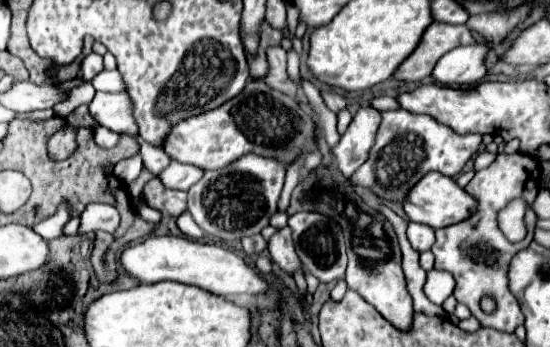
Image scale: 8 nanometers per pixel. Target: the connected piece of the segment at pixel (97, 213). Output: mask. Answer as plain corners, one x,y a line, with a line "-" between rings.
93,202
87,204
83,214
81,214
81,224
79,224
79,234
91,234
91,232
115,232
119,226
119,212
115,206
109,204
101,204
101,202

